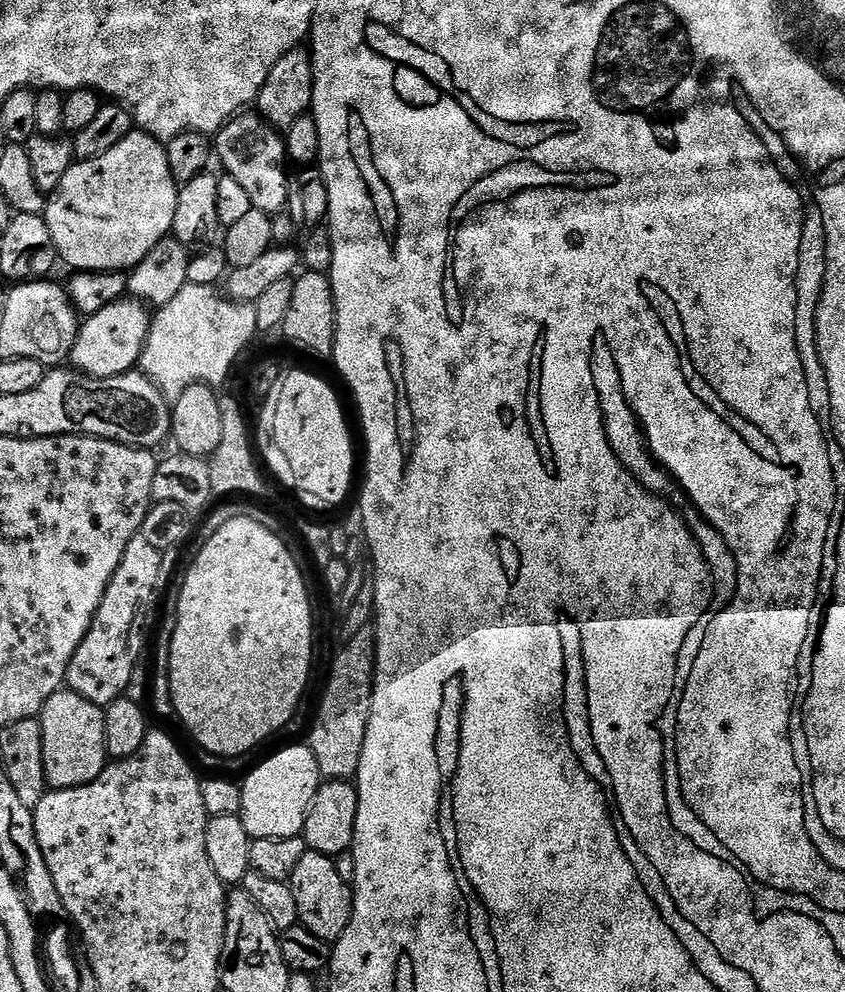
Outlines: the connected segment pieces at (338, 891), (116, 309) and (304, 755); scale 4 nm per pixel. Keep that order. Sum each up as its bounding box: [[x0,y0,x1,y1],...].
[[290,850,354,942],[70,298,152,380],[239,743,322,840]]

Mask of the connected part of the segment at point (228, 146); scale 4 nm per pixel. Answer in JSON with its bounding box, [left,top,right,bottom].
[214,110,290,217]

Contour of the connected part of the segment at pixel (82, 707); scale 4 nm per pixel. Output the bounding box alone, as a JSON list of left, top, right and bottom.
[38,690,110,789]

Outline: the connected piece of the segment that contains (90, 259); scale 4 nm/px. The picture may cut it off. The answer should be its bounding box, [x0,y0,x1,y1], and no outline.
[44,130,180,272]

